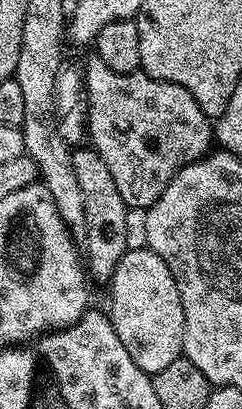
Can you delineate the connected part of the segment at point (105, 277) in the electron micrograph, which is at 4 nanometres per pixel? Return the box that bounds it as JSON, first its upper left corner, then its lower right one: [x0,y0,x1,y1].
[73,148,130,283]

